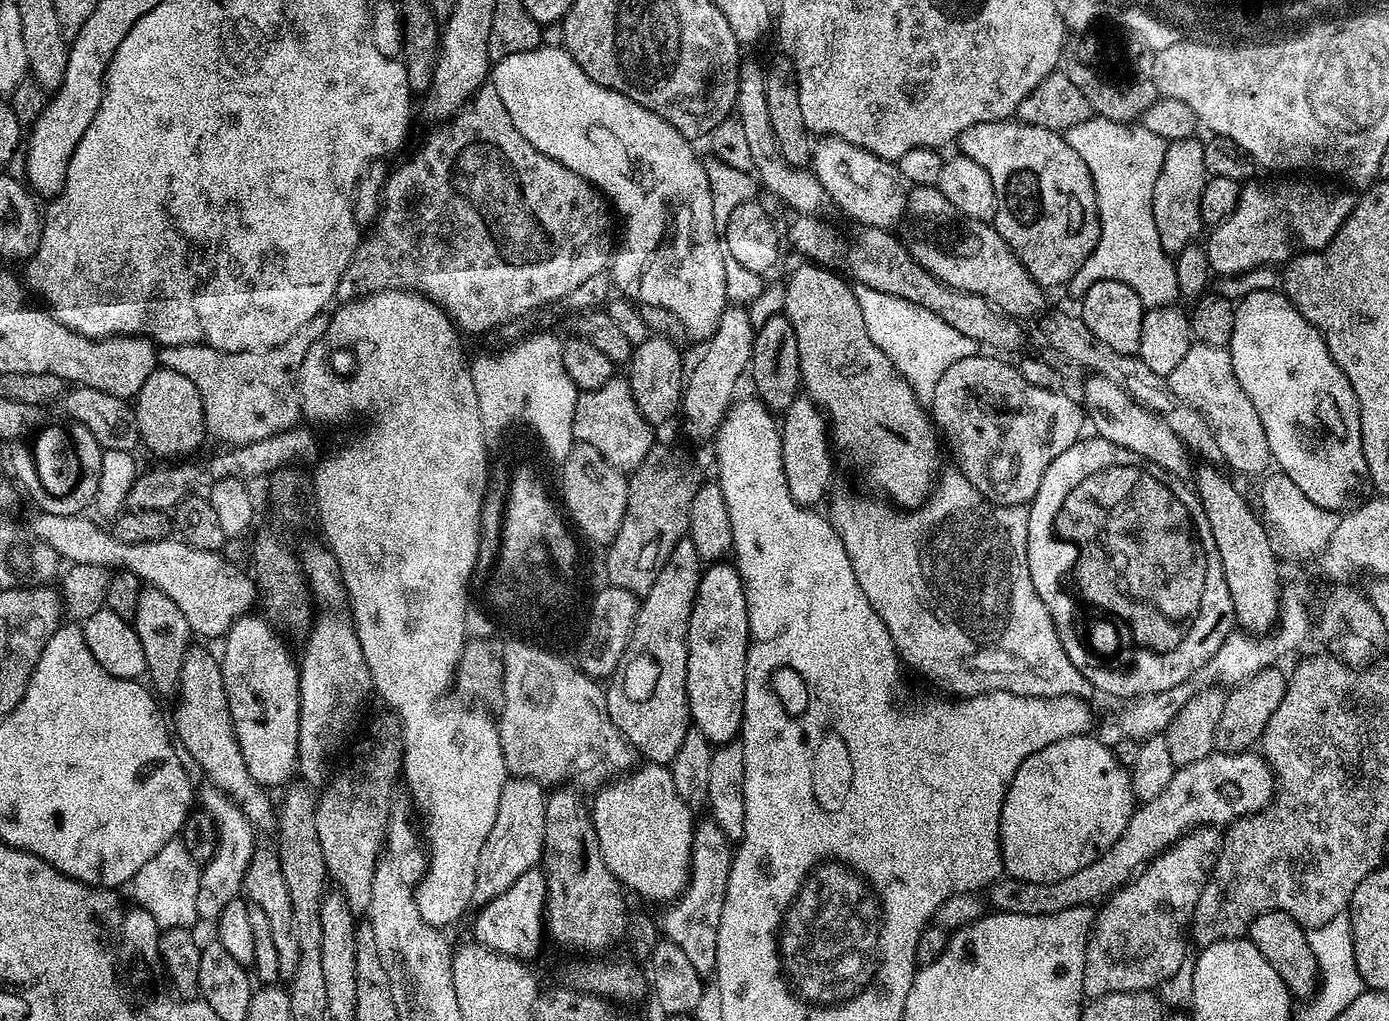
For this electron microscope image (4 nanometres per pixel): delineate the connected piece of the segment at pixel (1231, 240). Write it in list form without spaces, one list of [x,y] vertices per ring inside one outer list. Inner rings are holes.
[[[1272,178],[1276,180],[1253,179],[1240,190],[1238,206],[1220,224],[1211,229],[1212,237],[1206,241],[1209,266],[1213,273],[1223,276],[1238,276],[1264,265],[1280,266],[1300,255],[1325,248],[1334,234],[1346,222],[1354,210],[1357,197],[1348,192],[1331,192],[1320,184],[1307,184],[1304,178]]]

